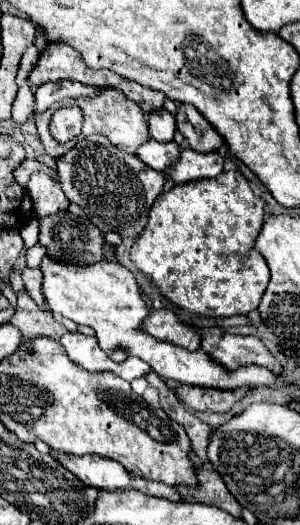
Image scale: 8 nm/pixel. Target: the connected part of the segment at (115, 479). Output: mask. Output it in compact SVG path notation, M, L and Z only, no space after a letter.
M51 450L51 454L67 468L71 470L81 482L99 488L99 490L141 490L149 496L159 496L167 498L171 502L181 502L181 496L177 488L165 486L161 482L151 482L143 480L131 472L127 472L121 464L109 458L101 456L71 456L63 452Z

